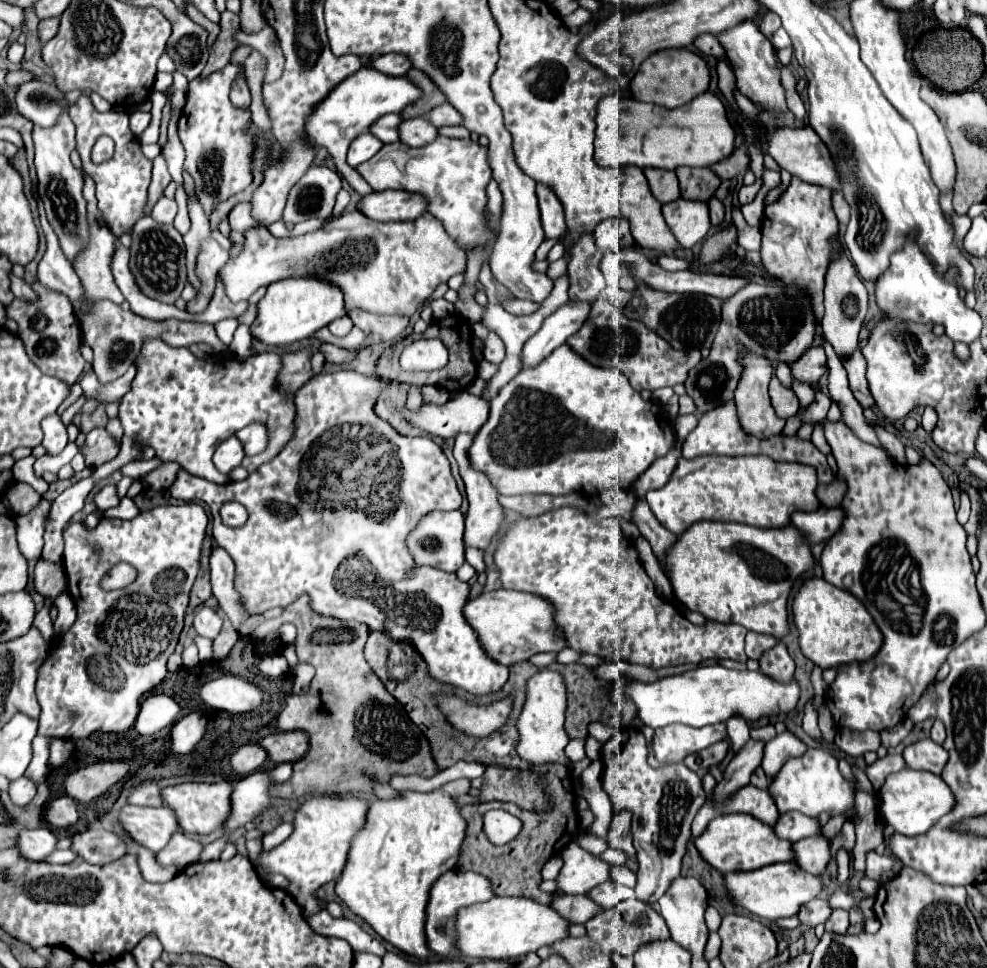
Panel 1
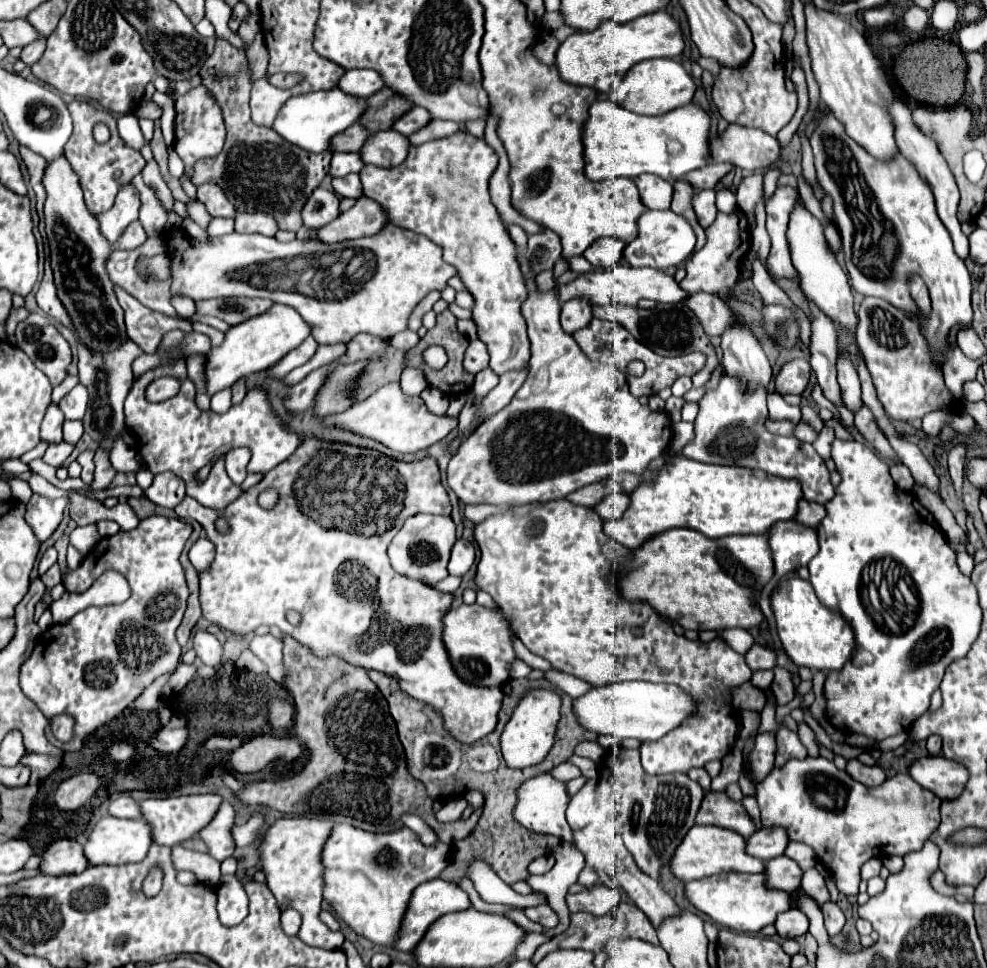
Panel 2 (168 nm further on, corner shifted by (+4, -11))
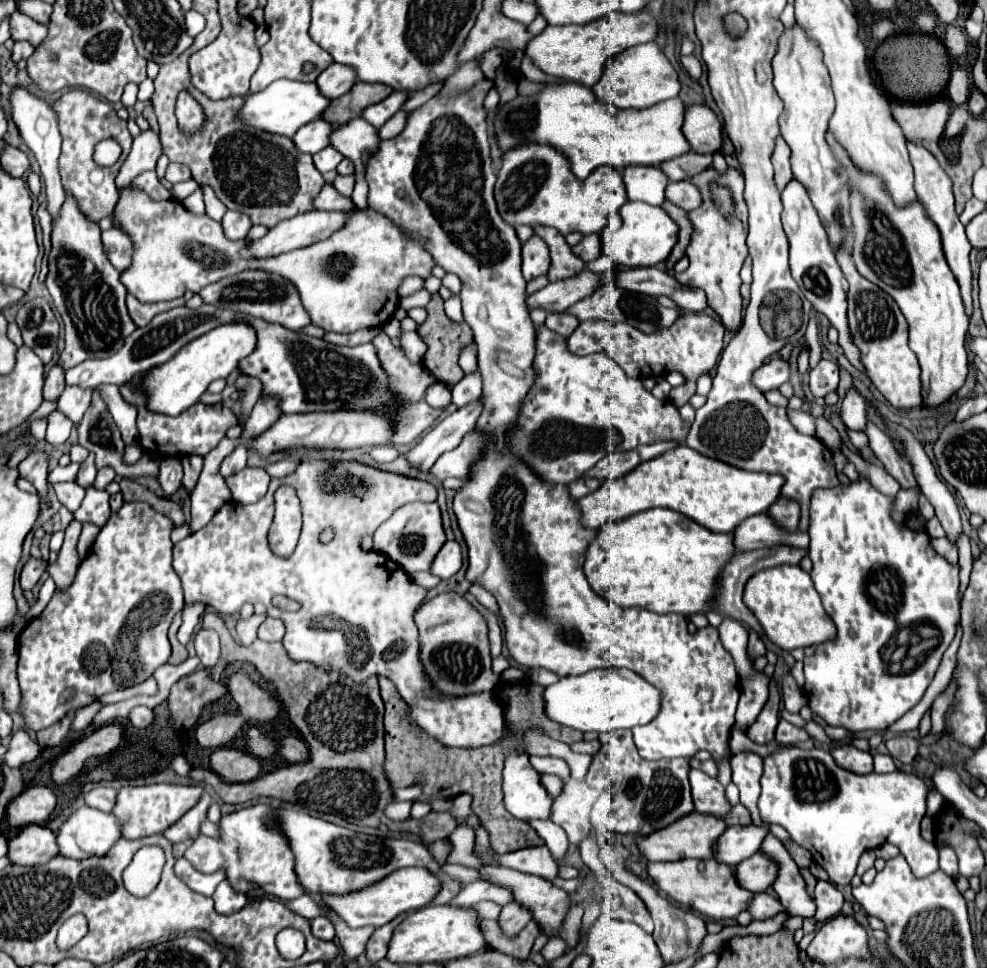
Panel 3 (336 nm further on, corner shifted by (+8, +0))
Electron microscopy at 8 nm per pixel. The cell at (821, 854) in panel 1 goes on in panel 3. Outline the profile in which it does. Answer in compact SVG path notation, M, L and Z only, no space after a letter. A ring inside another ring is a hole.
M762 851L754 853L752 857L738 863L738 881L742 881L742 887L748 891L768 891L778 875L778 865L774 859L764 855Z

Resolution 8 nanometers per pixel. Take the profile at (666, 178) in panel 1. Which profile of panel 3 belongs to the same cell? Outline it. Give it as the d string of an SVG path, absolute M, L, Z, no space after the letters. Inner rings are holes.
M626 167L624 183L630 201L646 201L650 205L662 205L666 199L666 185L670 179L660 167Z

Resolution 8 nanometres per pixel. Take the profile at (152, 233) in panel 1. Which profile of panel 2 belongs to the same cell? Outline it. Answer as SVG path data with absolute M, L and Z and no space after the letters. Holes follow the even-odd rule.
M136 176L134 180L134 186L138 188L140 192L140 216L138 220L142 222L144 230L148 230L148 236L156 236L164 230L166 226L166 218L168 218L168 210L164 208L164 204L158 200L156 192L152 188L148 188L140 176Z

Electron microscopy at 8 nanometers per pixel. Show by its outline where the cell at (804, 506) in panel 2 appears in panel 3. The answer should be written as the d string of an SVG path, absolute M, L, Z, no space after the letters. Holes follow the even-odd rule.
M780 497L768 509L768 515L774 515L774 519L778 519L778 523L782 523L782 527L786 527L786 531L794 531L794 529L798 529L798 521L800 521L800 505L794 499Z

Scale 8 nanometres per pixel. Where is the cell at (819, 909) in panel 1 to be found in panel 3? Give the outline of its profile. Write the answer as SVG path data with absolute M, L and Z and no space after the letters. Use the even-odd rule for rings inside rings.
M758 893L754 897L754 903L750 905L750 913L754 919L772 919L780 913L784 913L784 905L772 897L772 893Z

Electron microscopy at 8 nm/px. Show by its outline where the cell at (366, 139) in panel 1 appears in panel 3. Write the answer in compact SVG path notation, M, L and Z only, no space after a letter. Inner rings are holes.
M326 147L326 149L322 149L322 151L318 151L318 153L314 155L314 165L316 165L316 169L318 169L320 173L326 173L326 171L336 169L336 165L338 165L342 159L344 159L344 157L342 157L340 151L336 151L334 147Z

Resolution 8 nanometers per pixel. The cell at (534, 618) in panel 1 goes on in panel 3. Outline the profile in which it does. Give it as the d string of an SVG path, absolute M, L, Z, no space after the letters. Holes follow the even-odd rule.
M440 593L426 601L416 615L422 639L422 663L432 685L444 695L464 695L492 691L500 675L492 671L490 639L486 617L458 593Z

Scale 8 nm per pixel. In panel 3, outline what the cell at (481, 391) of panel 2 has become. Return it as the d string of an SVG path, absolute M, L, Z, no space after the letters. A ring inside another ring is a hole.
M478 371L468 373L460 383L452 387L452 403L456 407L462 407L464 403L470 403L482 395L482 377Z

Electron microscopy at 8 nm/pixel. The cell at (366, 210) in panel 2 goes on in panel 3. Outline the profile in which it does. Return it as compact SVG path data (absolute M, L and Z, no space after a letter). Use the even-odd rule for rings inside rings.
M306 211L306 213L300 213L292 219L278 223L274 229L268 231L266 237L256 239L246 251L242 251L242 255L246 255L246 257L272 257L272 255L280 255L280 253L328 239L330 235L334 235L336 231L340 231L346 225L346 221L352 217L352 213L354 211L348 211L348 213L344 213L344 211Z

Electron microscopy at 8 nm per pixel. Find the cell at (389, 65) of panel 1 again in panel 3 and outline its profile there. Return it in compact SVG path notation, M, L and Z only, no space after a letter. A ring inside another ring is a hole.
M332 63L316 79L318 89L322 93L326 93L326 97L330 97L330 99L338 99L340 95L348 93L356 81L358 81L356 69L350 65L342 65L342 63Z

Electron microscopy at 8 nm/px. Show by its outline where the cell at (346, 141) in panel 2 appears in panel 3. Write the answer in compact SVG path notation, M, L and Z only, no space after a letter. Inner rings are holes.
M316 119L314 123L308 123L306 127L300 127L298 133L292 139L302 153L314 155L314 153L318 153L318 151L322 151L324 147L330 145L330 137L336 129L338 127L334 123L328 123L324 119Z

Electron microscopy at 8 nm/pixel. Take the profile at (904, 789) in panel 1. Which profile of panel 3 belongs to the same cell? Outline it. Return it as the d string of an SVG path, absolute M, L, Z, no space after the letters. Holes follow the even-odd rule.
M780 747L772 755L764 757L764 775L760 779L760 785L762 793L758 799L758 809L762 821L782 825L796 845L810 851L812 859L828 873L834 885L850 885L852 877L856 875L860 855L888 841L900 849L916 877L928 877L940 869L940 857L934 843L928 843L920 837L920 821L926 815L926 797L930 789L914 773L894 771L884 775L856 775L852 771L842 769L834 761L832 753L822 747L814 747L810 751L800 747Z

